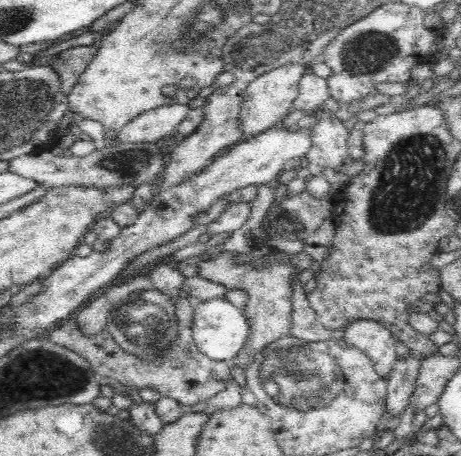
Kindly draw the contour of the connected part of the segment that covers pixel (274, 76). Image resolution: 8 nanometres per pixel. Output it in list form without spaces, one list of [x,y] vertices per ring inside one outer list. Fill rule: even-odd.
[[[287,65],[274,69],[255,79],[242,98],[239,107],[239,119],[237,119],[237,130],[246,137],[260,135],[267,132],[267,129],[283,123],[290,112],[294,109],[293,103],[299,95],[299,81],[309,71],[308,65]]]

